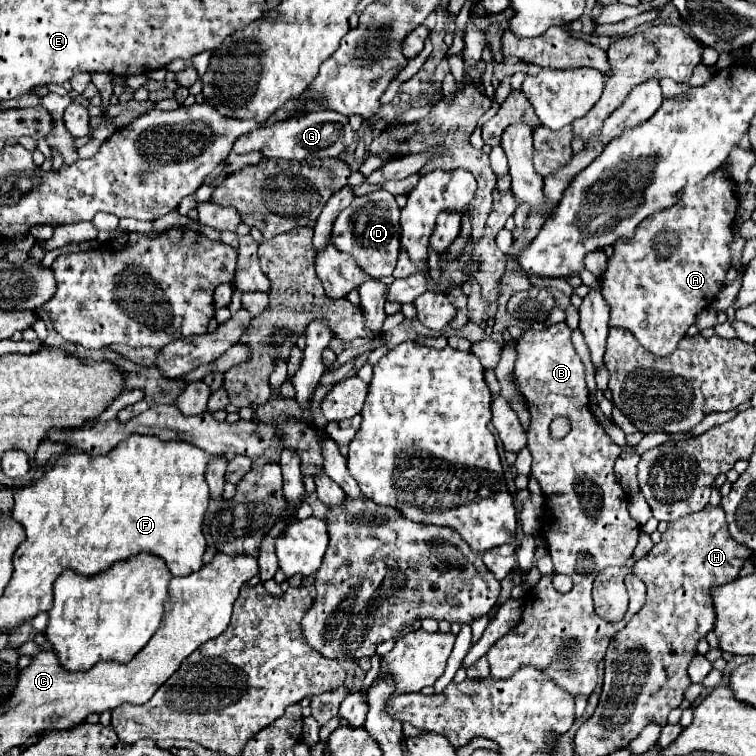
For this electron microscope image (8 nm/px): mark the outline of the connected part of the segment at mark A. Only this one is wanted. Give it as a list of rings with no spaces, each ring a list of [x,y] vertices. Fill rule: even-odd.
[[[718,169],[666,211],[666,223],[674,227],[660,227],[660,213],[654,213],[638,225],[630,241],[616,243],[614,257],[600,277],[602,295],[610,307],[610,325],[628,329],[644,349],[658,357],[670,355],[696,315],[726,283],[736,207],[736,183]]]

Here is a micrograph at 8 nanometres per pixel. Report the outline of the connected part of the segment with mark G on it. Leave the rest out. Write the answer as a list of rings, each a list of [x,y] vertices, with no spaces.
[[[314,111],[300,117],[292,117],[290,121],[276,123],[272,127],[260,127],[250,135],[242,135],[234,143],[236,153],[260,151],[266,159],[288,159],[288,161],[304,161],[312,157],[338,157],[344,153],[354,141],[354,131],[344,115],[334,111]]]

